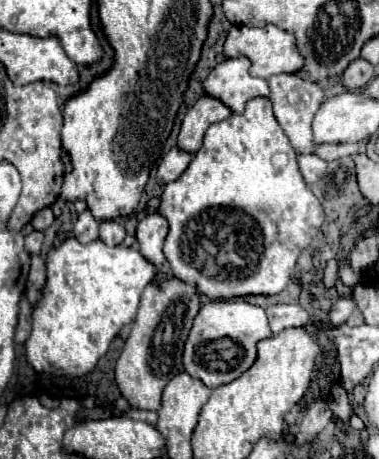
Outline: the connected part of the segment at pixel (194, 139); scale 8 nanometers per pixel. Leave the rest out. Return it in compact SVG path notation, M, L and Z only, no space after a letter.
M211 95L199 97L195 101L195 105L187 111L187 115L181 123L177 145L189 153L199 151L199 147L203 145L203 135L205 135L207 127L217 121L227 119L231 113L233 111L225 103L221 103L219 99L215 99Z

